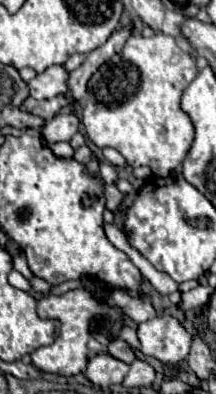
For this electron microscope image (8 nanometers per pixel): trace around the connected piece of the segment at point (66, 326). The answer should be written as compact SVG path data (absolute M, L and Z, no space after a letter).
M74 289L74 291L68 291L64 295L42 297L38 301L36 313L40 319L58 319L62 325L60 325L60 335L56 337L56 341L52 345L40 347L30 355L32 365L44 373L58 373L64 377L78 375L86 369L86 361L88 361L88 353L90 353L88 343L92 339L102 343L102 349L106 349L106 333L116 335L122 329L120 309L110 307L106 303L98 303L82 289Z

